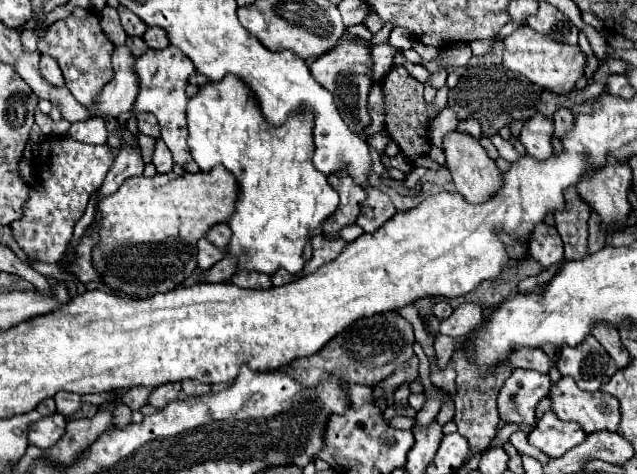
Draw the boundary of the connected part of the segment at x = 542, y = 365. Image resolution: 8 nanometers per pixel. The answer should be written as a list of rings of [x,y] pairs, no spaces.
[[[518,346],[516,350],[512,350],[512,354],[508,358],[510,358],[510,364],[514,368],[536,370],[536,372],[542,372],[542,374],[548,374],[548,368],[552,366],[552,360],[540,348]]]

